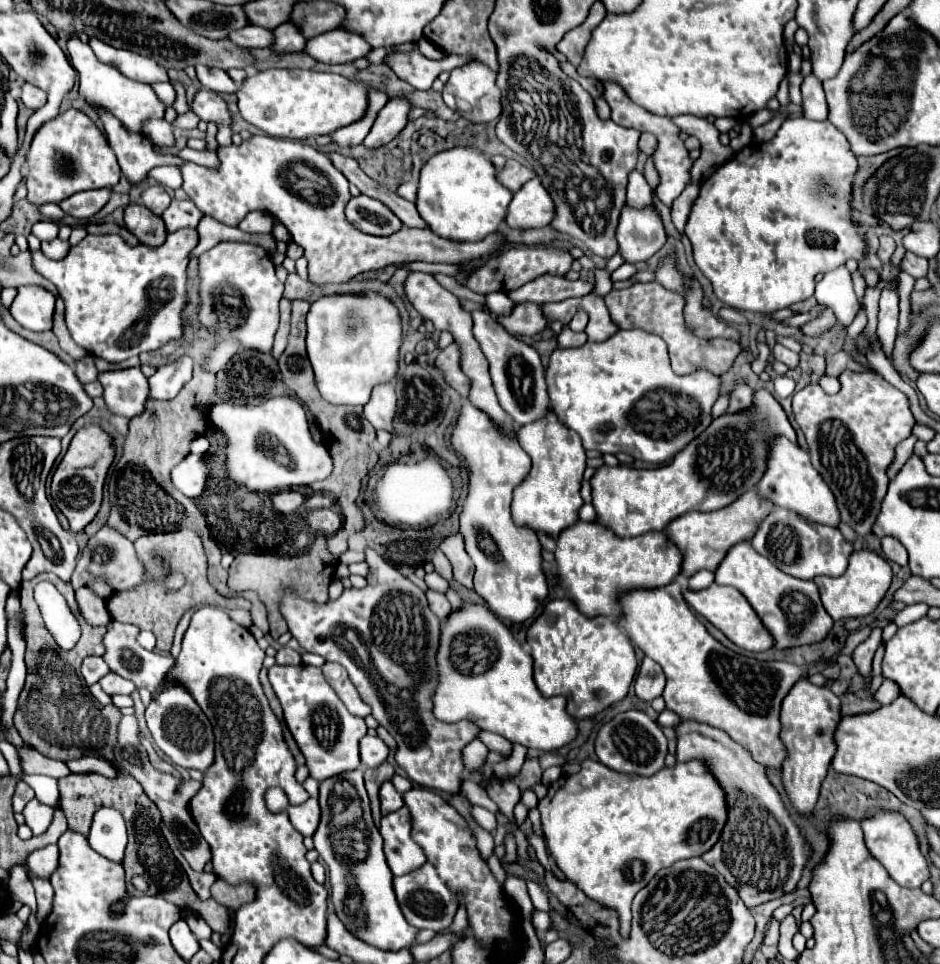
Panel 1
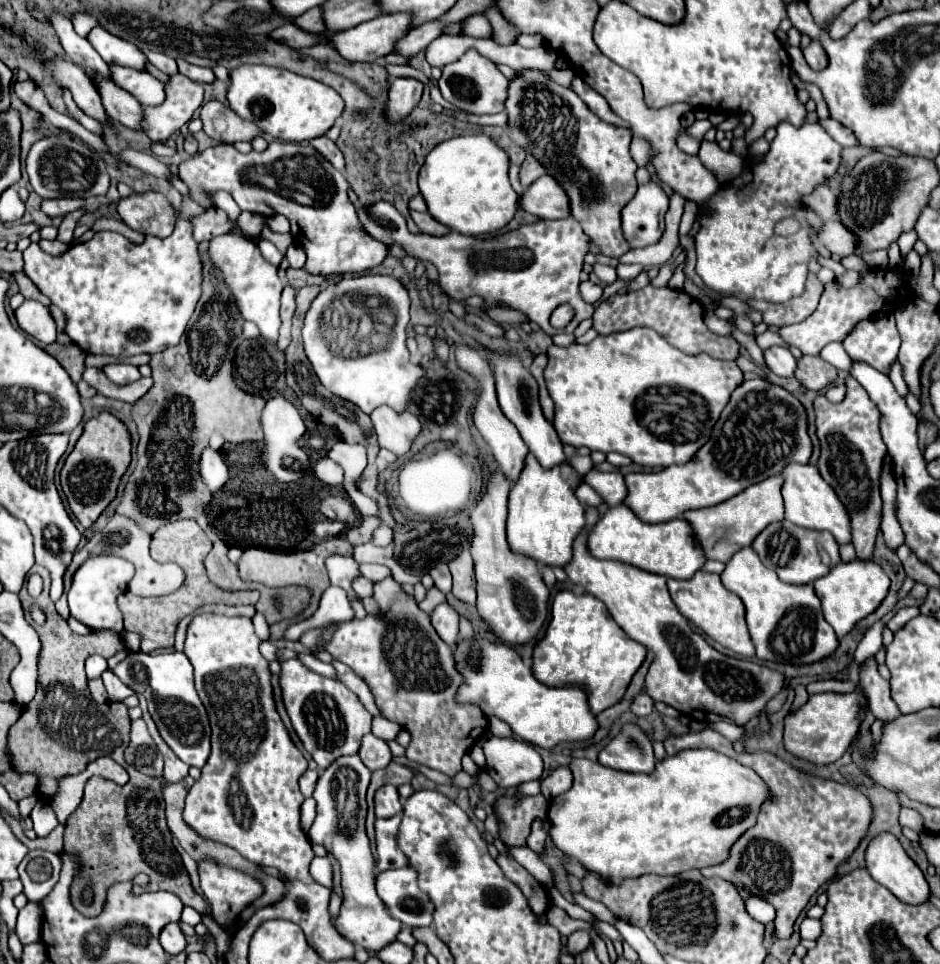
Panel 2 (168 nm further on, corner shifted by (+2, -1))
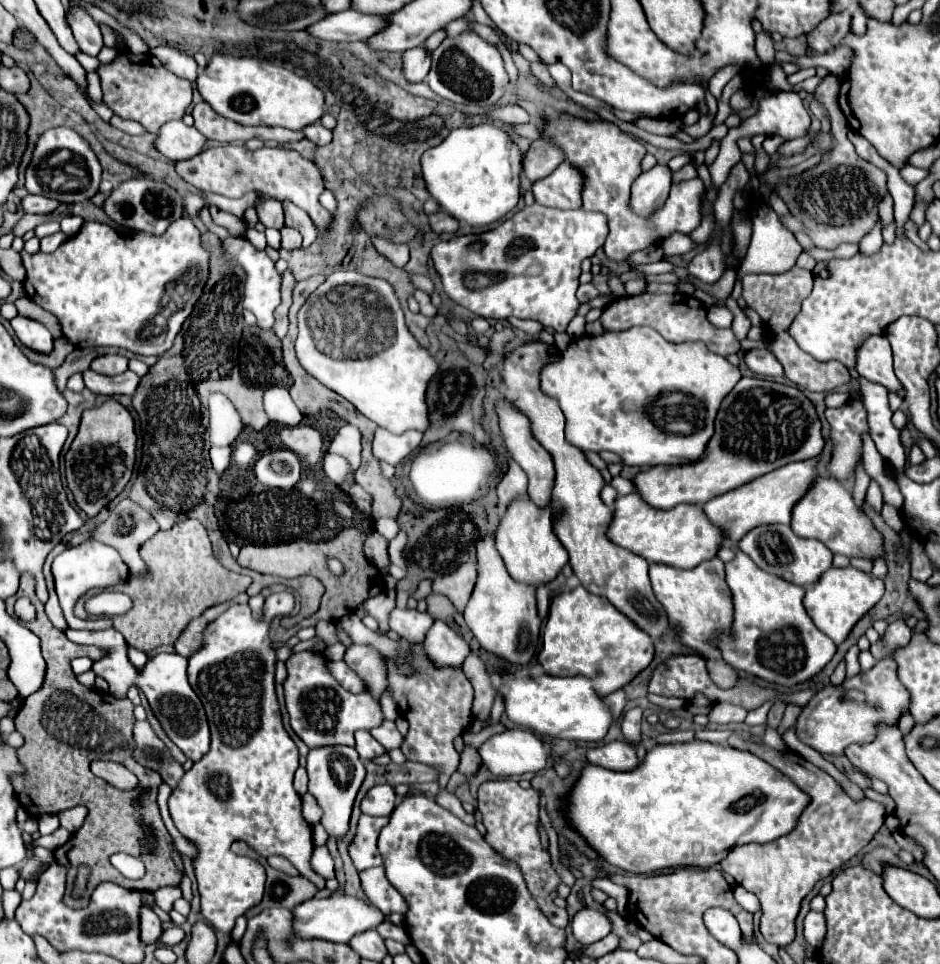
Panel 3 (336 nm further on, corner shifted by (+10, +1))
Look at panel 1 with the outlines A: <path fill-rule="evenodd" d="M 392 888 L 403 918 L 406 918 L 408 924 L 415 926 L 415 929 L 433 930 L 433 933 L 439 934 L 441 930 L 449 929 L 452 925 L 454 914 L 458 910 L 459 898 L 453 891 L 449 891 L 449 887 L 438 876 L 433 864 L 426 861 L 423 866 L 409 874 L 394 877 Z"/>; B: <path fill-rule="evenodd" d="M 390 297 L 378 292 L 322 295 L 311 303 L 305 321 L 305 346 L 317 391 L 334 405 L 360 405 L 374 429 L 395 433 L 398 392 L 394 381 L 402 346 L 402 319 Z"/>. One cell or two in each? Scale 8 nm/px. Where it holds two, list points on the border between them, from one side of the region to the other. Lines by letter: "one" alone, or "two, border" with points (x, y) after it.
A: one
B: two, border (393, 383), (386, 382), (377, 385), (371, 391), (368, 401), (363, 406)

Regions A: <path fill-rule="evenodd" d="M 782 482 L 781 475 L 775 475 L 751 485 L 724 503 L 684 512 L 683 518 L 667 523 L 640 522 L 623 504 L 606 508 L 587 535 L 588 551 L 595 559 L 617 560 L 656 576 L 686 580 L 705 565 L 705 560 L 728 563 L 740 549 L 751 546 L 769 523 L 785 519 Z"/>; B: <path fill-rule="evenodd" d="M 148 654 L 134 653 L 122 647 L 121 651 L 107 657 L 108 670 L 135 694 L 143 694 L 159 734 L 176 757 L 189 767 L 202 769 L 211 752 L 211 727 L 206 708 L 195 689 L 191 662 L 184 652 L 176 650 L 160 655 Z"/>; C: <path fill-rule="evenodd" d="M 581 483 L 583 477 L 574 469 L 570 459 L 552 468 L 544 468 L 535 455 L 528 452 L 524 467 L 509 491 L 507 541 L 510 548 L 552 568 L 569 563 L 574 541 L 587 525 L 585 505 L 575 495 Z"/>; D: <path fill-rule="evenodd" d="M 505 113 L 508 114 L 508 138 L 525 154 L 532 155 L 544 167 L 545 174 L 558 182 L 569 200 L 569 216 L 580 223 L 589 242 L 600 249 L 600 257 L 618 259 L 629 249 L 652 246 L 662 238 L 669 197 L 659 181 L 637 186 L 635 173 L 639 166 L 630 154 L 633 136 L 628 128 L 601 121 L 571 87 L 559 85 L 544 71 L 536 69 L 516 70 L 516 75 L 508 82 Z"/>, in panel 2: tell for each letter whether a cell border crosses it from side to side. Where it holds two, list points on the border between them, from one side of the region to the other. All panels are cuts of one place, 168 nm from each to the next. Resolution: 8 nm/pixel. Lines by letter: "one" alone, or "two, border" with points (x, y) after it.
A: two, border (684, 518), (691, 527), (695, 541), (699, 545), (705, 559)
B: one
C: one
D: two, border (637, 186), (635, 193), (620, 211), (621, 232), (631, 248)

